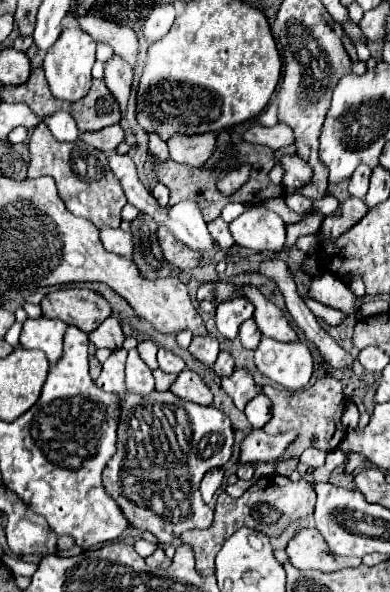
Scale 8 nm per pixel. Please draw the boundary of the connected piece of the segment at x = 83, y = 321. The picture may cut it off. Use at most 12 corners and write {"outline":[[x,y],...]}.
{"outline":[[66,288],[44,296],[46,318],[88,334],[112,314],[98,292]]}

